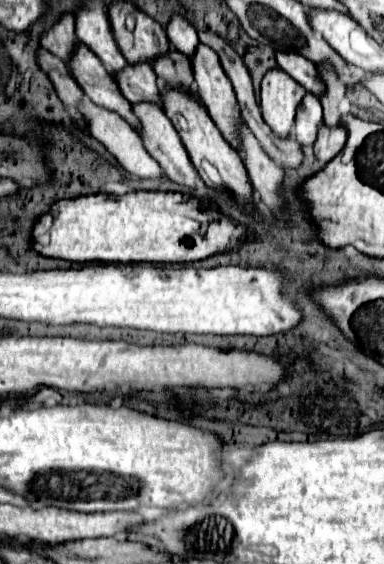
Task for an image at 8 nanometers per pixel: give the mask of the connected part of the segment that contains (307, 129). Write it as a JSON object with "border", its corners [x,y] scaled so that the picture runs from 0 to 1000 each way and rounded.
{"border":[[[797,167],[776,191],[766,220],[766,248],[786,259],[818,259],[833,223],[839,223],[839,184],[818,167]]]}

